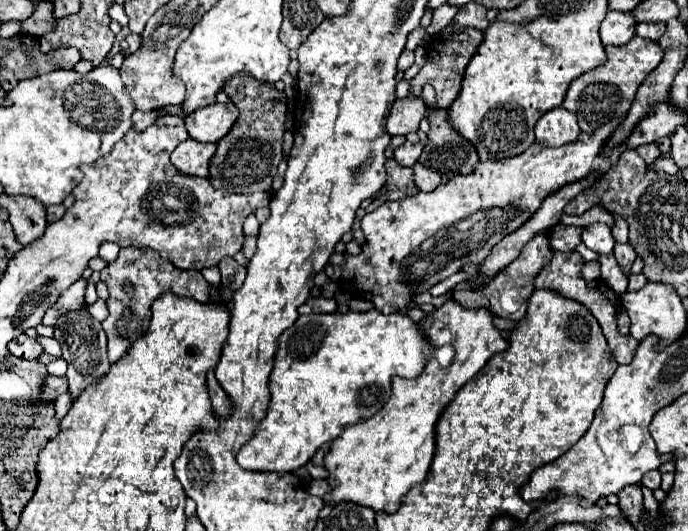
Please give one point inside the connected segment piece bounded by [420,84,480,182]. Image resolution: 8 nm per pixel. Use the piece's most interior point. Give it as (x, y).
(447, 151)

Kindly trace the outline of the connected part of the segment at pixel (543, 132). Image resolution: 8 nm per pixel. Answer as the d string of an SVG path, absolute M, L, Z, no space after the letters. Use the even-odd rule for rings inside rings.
M564 106L548 110L536 122L536 140L544 146L564 146L570 140L576 140L580 134L578 120L574 112L568 112Z

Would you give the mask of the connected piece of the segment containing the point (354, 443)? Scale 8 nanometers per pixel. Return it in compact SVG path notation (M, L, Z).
M452 300L428 314L420 322L420 328L434 348L446 344L454 348L452 364L444 370L432 358L418 378L394 378L392 396L384 408L364 422L350 424L330 444L330 452L324 460L330 492L322 496L324 504L336 506L340 502L354 502L374 512L396 512L402 496L428 476L436 444L434 426L446 404L494 354L508 348L508 340L492 326L492 314L486 308L468 310Z

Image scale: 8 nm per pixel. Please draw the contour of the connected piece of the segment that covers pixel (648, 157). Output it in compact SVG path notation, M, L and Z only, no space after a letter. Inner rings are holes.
M640 146L640 148L636 148L636 152L644 158L644 162L650 166L656 158L660 158L660 150L658 150L658 146Z

